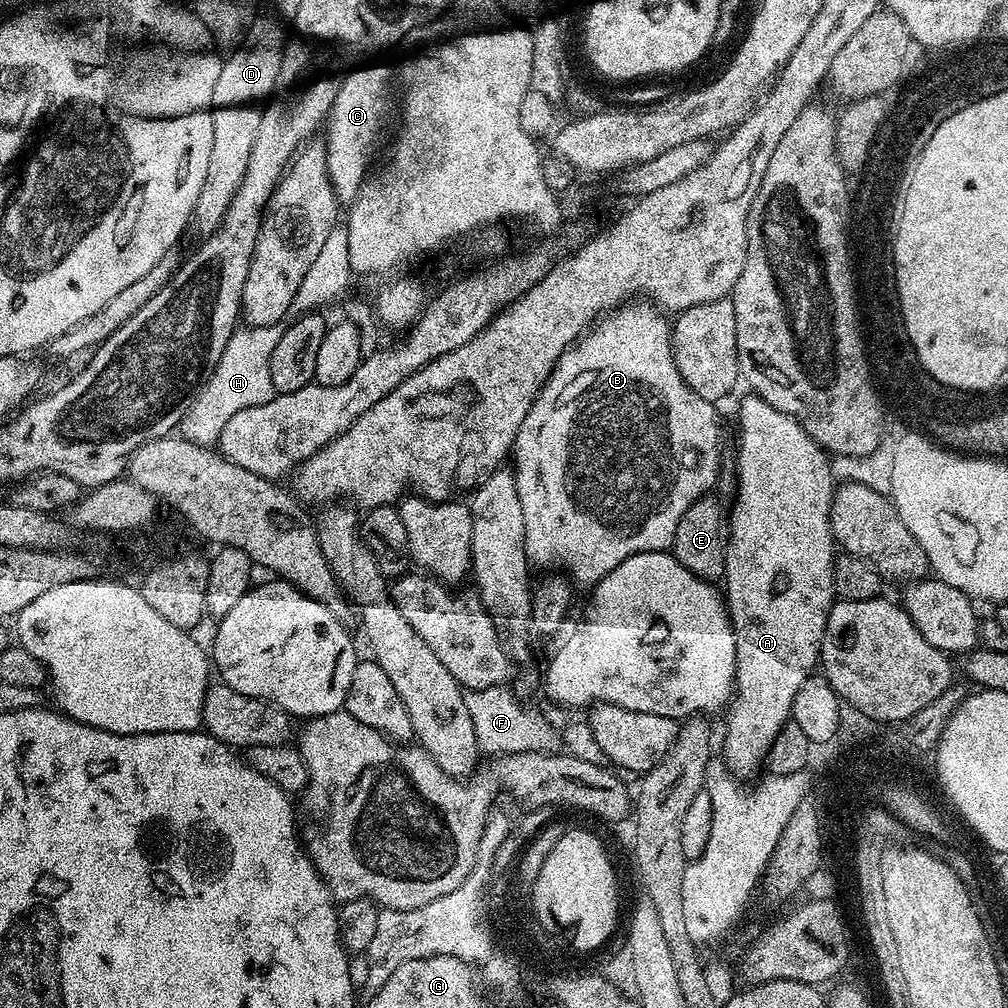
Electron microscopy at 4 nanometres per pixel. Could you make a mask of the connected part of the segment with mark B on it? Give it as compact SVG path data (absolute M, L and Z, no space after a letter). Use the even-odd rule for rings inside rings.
M625 302L619 308L607 313L603 318L596 321L594 327L587 334L580 337L575 345L565 352L564 357L556 364L556 369L553 370L552 375L544 383L544 387L540 389L536 400L530 406L530 410L526 414L526 418L522 422L522 426L516 435L516 442L514 445L514 460L516 456L516 468L514 467L514 475L516 477L516 489L518 496L523 506L524 514L524 552L528 555L529 561L533 565L536 564L565 564L566 567L572 571L571 579L577 585L588 584L587 586L595 586L602 577L610 574L610 570L614 570L622 562L626 562L626 558L630 558L639 552L662 552L671 545L674 534L678 530L678 522L682 518L682 514L686 514L686 510L690 510L690 506L698 497L705 495L709 491L708 488L716 480L716 475L720 472L720 416L716 413L717 405L713 401L702 398L698 394L694 394L694 390L690 390L690 386L686 384L682 378L682 374L678 370L678 366L672 357L672 327L669 317L655 303L652 302Z

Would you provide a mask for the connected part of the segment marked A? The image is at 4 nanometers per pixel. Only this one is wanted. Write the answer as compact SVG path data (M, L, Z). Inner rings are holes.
M755 394L740 404L740 493L736 496L736 505L731 505L730 535L728 537L728 557L723 583L726 588L726 603L728 613L732 618L732 629L736 631L736 686L730 707L727 709L728 725L724 728L724 753L722 759L728 766L728 771L737 778L752 776L768 759L768 752L772 743L778 738L784 725L789 723L792 715L792 703L802 690L802 686L809 683L810 677L817 671L820 658L820 643L826 630L828 615L834 601L837 599L835 586L835 564L838 557L838 544L832 535L832 494L834 491L833 465L829 457L815 444L813 433L807 432L799 420L788 416L785 412L774 410L763 398Z

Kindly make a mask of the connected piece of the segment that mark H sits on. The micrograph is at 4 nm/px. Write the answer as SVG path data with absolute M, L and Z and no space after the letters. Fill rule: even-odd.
M271 324L265 328L237 327L224 347L220 363L202 385L202 391L190 412L192 424L184 422L179 425L178 432L183 439L203 448L219 445L226 422L230 422L238 410L246 410L272 399L274 389L270 382L268 359L270 354L274 354L274 346L278 346L278 338L282 338L283 333L284 328L280 324Z

